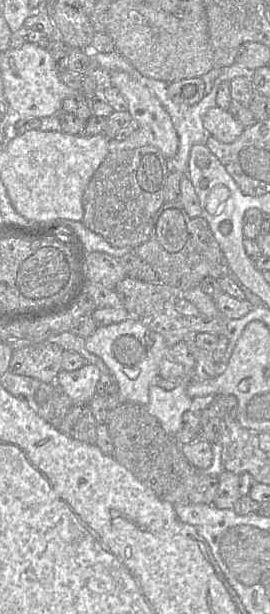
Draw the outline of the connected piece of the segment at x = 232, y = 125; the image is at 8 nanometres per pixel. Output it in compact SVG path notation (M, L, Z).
M219 106L211 108L205 114L203 125L208 135L223 143L234 142L245 129L231 112Z

